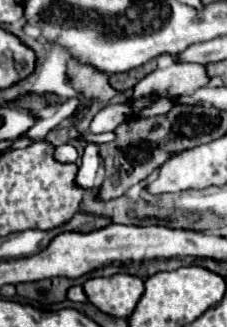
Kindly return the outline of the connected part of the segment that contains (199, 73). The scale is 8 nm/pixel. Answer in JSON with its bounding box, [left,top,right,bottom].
[133,54,211,93]

